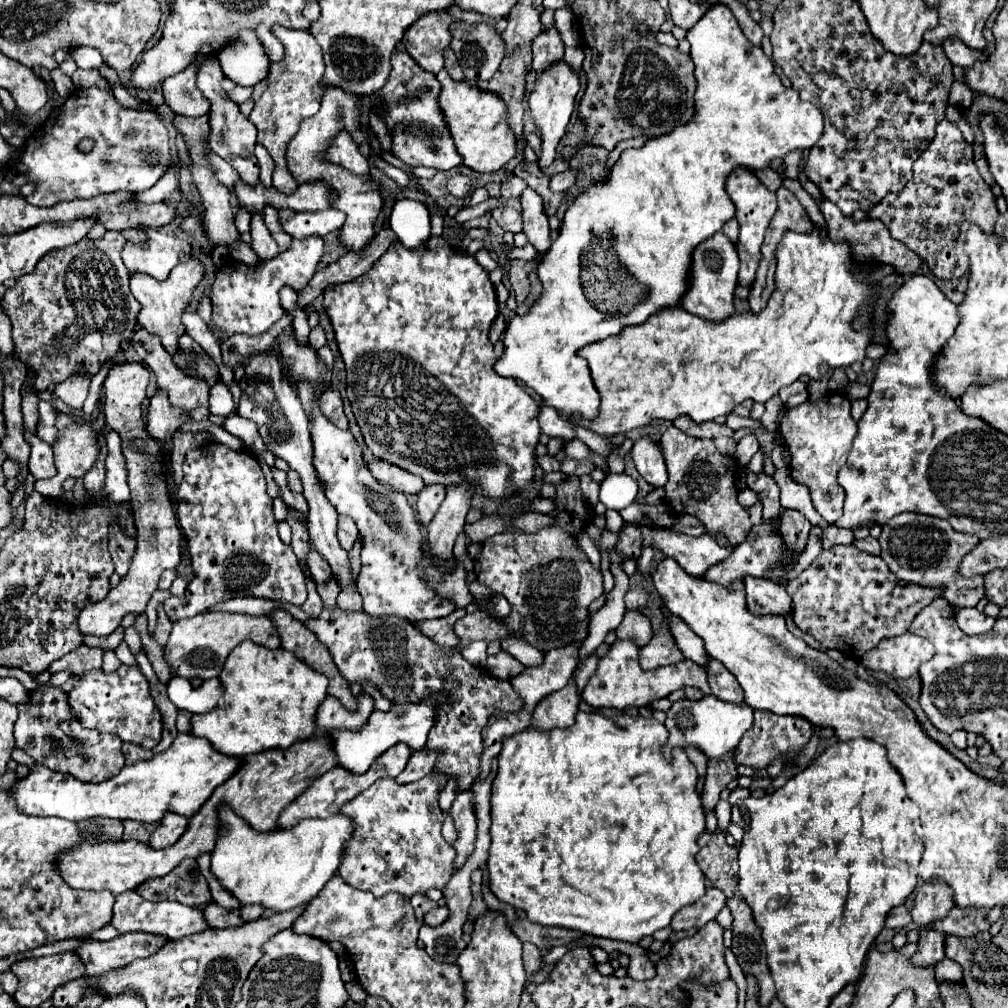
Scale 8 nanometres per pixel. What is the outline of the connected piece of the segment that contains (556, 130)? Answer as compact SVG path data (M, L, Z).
M558 62L554 66L550 66L546 72L542 72L536 78L536 88L530 94L528 104L530 104L532 122L534 122L536 130L538 130L540 140L542 140L542 148L540 148L540 154L538 154L538 166L540 168L548 168L552 164L554 156L556 156L556 146L558 146L560 138L564 136L568 120L570 120L570 116L574 112L578 90L580 90L578 74L570 66L566 66L564 62Z

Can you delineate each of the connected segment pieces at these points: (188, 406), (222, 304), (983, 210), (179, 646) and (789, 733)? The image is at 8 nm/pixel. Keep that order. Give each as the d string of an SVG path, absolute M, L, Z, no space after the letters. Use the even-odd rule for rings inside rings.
M136 328L134 334L132 334L132 338L130 338L130 342L132 342L134 350L138 352L138 356L144 360L144 364L156 374L158 388L164 390L164 392L168 392L170 402L174 406L182 408L190 416L190 420L208 420L208 414L210 414L210 410L208 410L208 384L204 380L190 378L190 376L182 374L176 368L176 364L172 362L172 356L162 348L160 340L156 336L148 334L144 328Z
M310 236L304 240L292 240L288 252L278 254L272 260L260 262L258 268L248 268L242 262L236 266L224 266L216 274L216 282L212 286L212 330L218 340L226 340L234 334L264 334L282 314L280 306L280 288L284 284L292 286L296 292L302 292L310 282L314 272L318 270L320 256L324 254L324 242L318 236Z
M942 120L936 126L936 136L918 156L912 174L912 180L902 188L902 192L888 194L880 204L868 210L868 218L882 220L892 238L916 252L936 278L962 278L970 264L964 252L968 228L978 226L982 232L992 234L998 208L990 186L978 174L972 146L964 140L956 124Z
M202 612L192 618L184 618L174 622L172 634L168 644L164 646L164 658L172 666L176 676L184 678L214 678L222 672L222 666L234 646L244 640L252 640L264 648L280 648L280 636L276 626L272 624L270 616L248 616L248 614L234 614L234 612Z
M754 710L753 716L751 728L742 736L742 740L738 744L736 762L762 770L776 756L784 756L784 762L786 762L786 768L788 768L788 762L796 756L796 752L800 752L808 744L810 736L812 736L812 724L808 724L808 720L804 720L804 718L776 716L776 714L764 712L764 710Z

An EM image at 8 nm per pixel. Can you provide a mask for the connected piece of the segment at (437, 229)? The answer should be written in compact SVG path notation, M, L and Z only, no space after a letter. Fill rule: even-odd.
M429 207L431 215L431 236L441 236L444 230L444 216L437 208Z

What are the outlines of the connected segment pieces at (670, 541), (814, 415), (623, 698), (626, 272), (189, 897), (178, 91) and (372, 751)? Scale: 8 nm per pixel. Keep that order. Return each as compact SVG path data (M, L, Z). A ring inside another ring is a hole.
M642 526L640 530L644 536L644 546L654 546L662 550L664 556L674 558L688 574L698 578L702 578L710 566L716 566L730 554L728 548L718 546L716 540L706 534L694 538L666 528L652 530Z
M832 394L828 400L804 402L802 406L790 408L780 422L778 432L792 454L790 476L798 484L808 486L812 506L829 524L833 524L842 516L844 505L844 489L838 484L838 470L846 464L858 432L858 426L850 416L850 400L846 396Z
M616 640L608 654L600 658L596 672L590 676L582 698L594 706L594 708L626 708L626 706L646 706L652 704L654 700L660 698L668 698L674 690L680 690L684 686L694 686L698 690L702 690L702 694L710 694L708 688L708 678L706 678L706 670L700 668L698 664L684 660L672 666L662 666L656 670L642 670L640 662L638 662L638 646L628 642L628 640Z
M716 4L716 6L712 6L712 8L710 8L710 10L708 10L708 12L706 12L706 14L704 14L704 16L702 16L702 18L700 18L700 20L698 20L698 24L694 24L694 26L692 26L692 28L690 28L690 30L688 30L688 34L686 34L686 38L688 38L688 42L690 42L690 46L692 46L692 50L690 50L690 56L692 56L692 60L694 60L694 64L696 64L696 70L694 70L694 76L696 76L696 82L698 82L698 88L696 88L696 94L694 94L694 96L696 96L696 114L694 114L694 120L692 120L692 122L688 122L688 124L686 124L686 126L680 126L680 128L674 128L674 130L672 130L672 132L670 132L670 134L666 134L666 136L660 136L660 138L652 138L652 140L648 140L648 142L646 142L646 144L644 144L644 146L642 146L642 148L628 148L628 150L624 150L624 152L622 152L622 154L620 154L620 158L618 158L618 160L616 160L616 164L614 164L614 166L612 166L612 168L610 168L610 170L608 170L608 172L606 172L606 176L604 176L604 180L600 180L600 182L596 182L596 184L592 184L592 186L590 186L590 188L586 188L586 190L584 190L584 192L580 192L580 194L578 194L578 196L576 196L576 198L574 198L574 200L572 200L572 204L570 204L570 206L568 206L568 210L566 210L566 214L564 214L564 220L562 220L562 226L560 226L560 232L558 232L558 238L556 238L556 240L554 240L554 242L552 242L552 244L551 244L551 246L550 246L550 250L548 250L548 252L546 252L546 254L544 254L544 256L542 256L542 260L540 260L540 264L538 264L538 268L536 268L536 274L538 274L538 278L540 278L540 282L542 282L542 294L540 294L540 298L538 298L538 300L536 300L536 302L534 302L534 306L532 306L532 308L530 308L530 312L528 312L528 314L524 314L524 316L518 316L518 314L516 314L516 313L511 313L511 310L510 310L510 309L509 309L509 308L508 308L508 307L507 307L507 306L506 306L506 304L505 304L505 302L504 302L504 303L500 303L500 304L499 304L499 305L498 305L498 307L499 307L499 312L500 312L500 313L501 313L501 314L504 314L504 316L505 316L505 318L506 318L506 319L508 319L508 328L506 328L506 334L504 334L504 354L502 354L502 356L500 356L500 358L498 358L498 360L496 360L496 364L494 364L494 370L496 370L496 372L498 372L498 374L500 374L500 376L508 376L508 378L514 378L514 380L520 380L520 382L524 382L524 384L526 384L526 386L528 386L528 388L532 388L532 390L536 390L536 392L538 392L538 394L540 394L540 396L542 396L542 398L544 398L544 400L546 400L546 402L548 402L548 406L552 406L552 408L556 408L556 410L558 410L558 412L564 412L564 414L568 414L568 416L574 416L574 414L576 414L576 416L582 416L582 418L586 418L586 420L594 420L594 416L596 416L596 414L598 414L598 406L600 406L600 396L598 396L598 390L596 390L596 388L594 388L594 384L592 384L592 378L590 378L590 370L589 370L589 367L588 367L588 363L587 363L587 361L586 361L586 360L585 360L585 359L583 359L583 358L581 358L581 357L580 357L580 356L578 356L578 354L576 354L576 352L578 352L578 350L580 350L580 348L582 348L582 346L586 346L586 344L590 344L590 342L596 342L596 340L598 340L598 338L608 338L608 336L612 336L612 334L620 334L620 332L622 332L622 330L624 330L624 328L626 328L626 326L636 326L636 324L642 324L642 322L644 322L644 320L646 320L646 318L648 318L648 316L652 316L652 314L654 314L654 312L658 312L658 310L664 310L664 308L670 308L670 306L680 306L680 296L682 296L682 294L684 294L684 292L686 292L686 290L688 290L688 266L690 266L690 268L692 268L692 252L694 252L694 248L696 248L696 244L702 244L702 242L704 242L704 240L708 240L708 238L712 238L712 236L714 236L714 234L716 234L716 232L718 232L718 230L720 230L720 228L722 228L722 226L724 226L724 222L728 222L728 220L732 220L732 218L734 218L734 212L736 212L736 210L734 210L734 204L732 204L732 202L730 202L730 198L728 198L728 194L726 194L726 190L724 190L724 184L726 184L726 178L728 178L728 174L730 174L730 172L732 172L732 170L734 170L734 168L737 168L737 167L742 167L742 166L745 166L745 167L749 167L749 168L752 168L752 169L764 169L764 168L766 168L766 166L770 166L770 162L772 162L772 160L774 160L774 158L784 158L784 156L786 156L786 154L788 154L788 152L792 152L792 150L806 150L806 148L812 148L812 146L814 146L814 144L816 144L816 142L818 142L818 140L820 140L820 136L822 136L822 112L820 112L820 110L818 110L818 108L816 108L816 106L814 106L814 104L808 104L808 102L804 102L804 100L800 100L800 96L798 96L798 92L796 92L796 90L794 90L794 88L786 88L786 86L784 86L784 84L782 84L782 80L780 80L780 78L778 78L778 74L776 74L776 72L774 72L774 66L772 66L772 62L770 62L770 58L768 58L768 56L766 56L766 54L764 54L764 52L762 52L762 48L760 48L760 46L754 46L754 44L752 44L752 42L750 42L750 40L748 40L748 38L746 38L746 36L744 36L744 34L742 34L742 30L740 30L740 26L738 26L738 22L736 22L736 18L734 18L734 14L732 14L732 12L730 12L730 10L728 10L728 8L726 8L726 6L722 6L722 4ZM582 252L588 252L588 256L584 256L584 272L582 272ZM580 278L582 278L582 280L584 280L584 286L582 286L582 280L580 280ZM618 288L624 288L624 292L622 292L622 290L618 290ZM594 302L604 302L604 304L600 304L600 308L608 308L608 306L624 306L624 304L626 304L626 314L618 314L618 312L612 312L612 314L606 314L606 312L600 312L600 310L596 310L596 308L594 308Z
M184 860L178 868L174 868L164 878L152 878L144 882L136 892L144 900L174 900L186 906L204 906L212 902L210 888L206 878L200 874L196 860Z
M192 62L188 68L184 68L184 72L178 72L176 76L160 84L164 102L172 108L174 114L202 116L210 110L210 102L196 88L196 72L198 72L198 64Z
M432 696L420 704L392 704L390 712L380 712L374 710L370 714L370 720L360 728L360 730L336 730L332 732L332 746L336 748L336 758L338 758L338 766L346 768L348 772L354 774L364 774L368 772L368 768L372 766L372 762L386 752L388 748L392 748L394 744L408 744L412 750L422 750L428 738L428 732L434 724L434 712L438 708L440 702L444 702L444 696Z

